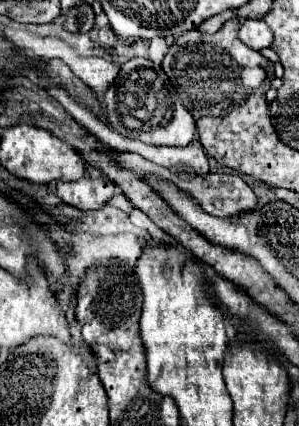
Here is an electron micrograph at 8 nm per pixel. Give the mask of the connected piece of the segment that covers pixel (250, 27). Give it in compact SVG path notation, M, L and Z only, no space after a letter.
M239 18L239 40L253 50L261 50L271 44L273 34L263 20L257 18Z

